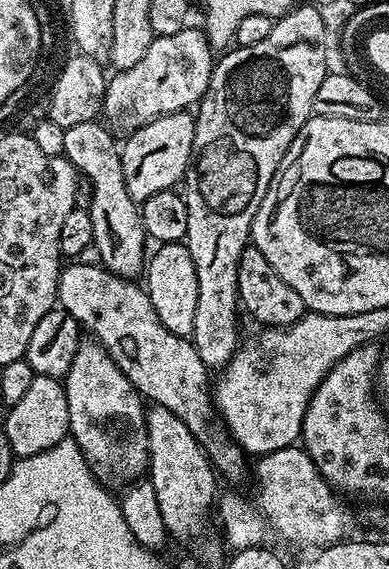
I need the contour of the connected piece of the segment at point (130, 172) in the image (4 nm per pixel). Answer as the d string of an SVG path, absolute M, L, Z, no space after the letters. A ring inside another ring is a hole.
M187 110L157 118L136 132L130 133L121 144L121 170L125 174L125 190L136 202L148 200L153 194L172 189L179 179L186 177L191 163L194 115Z

